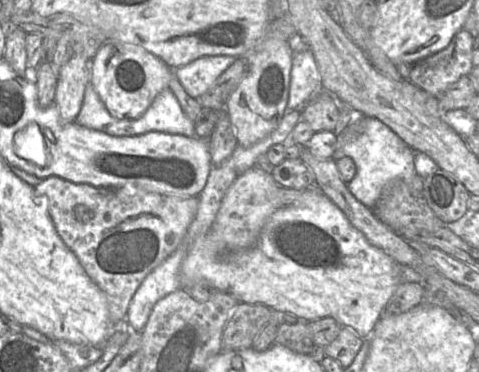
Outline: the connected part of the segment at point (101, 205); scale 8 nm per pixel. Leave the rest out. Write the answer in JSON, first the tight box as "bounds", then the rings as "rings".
{"bounds":[34,176,199,325],"rings":[[[57,176],[43,179],[34,190],[47,197],[58,235],[104,293],[114,325],[124,323],[132,297],[145,277],[179,247],[199,204],[198,196],[182,199],[135,187],[101,188]]]}

